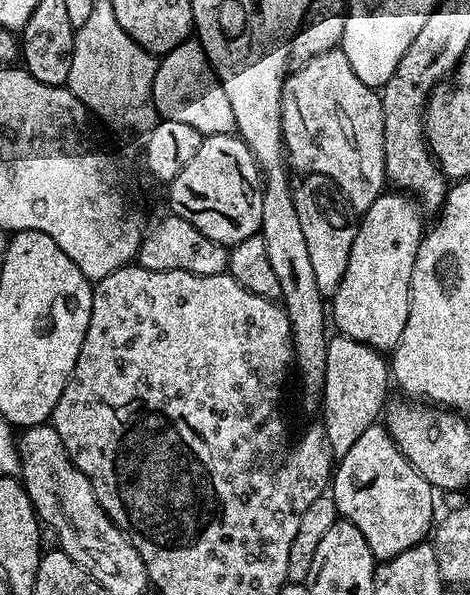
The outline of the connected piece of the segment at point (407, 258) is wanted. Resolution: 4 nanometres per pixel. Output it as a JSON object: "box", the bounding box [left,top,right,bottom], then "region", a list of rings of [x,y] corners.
{"box":[330,192,426,352],"region":[[[385,192],[378,196],[378,200],[374,200],[374,204],[370,204],[368,210],[359,215],[360,227],[357,225],[352,235],[350,260],[346,264],[342,284],[338,284],[335,293],[330,296],[330,322],[337,326],[335,329],[339,333],[381,352],[396,349],[410,312],[414,260],[420,247],[420,239],[426,233],[426,225],[420,219],[420,214],[422,215],[422,207],[411,194]]]}

